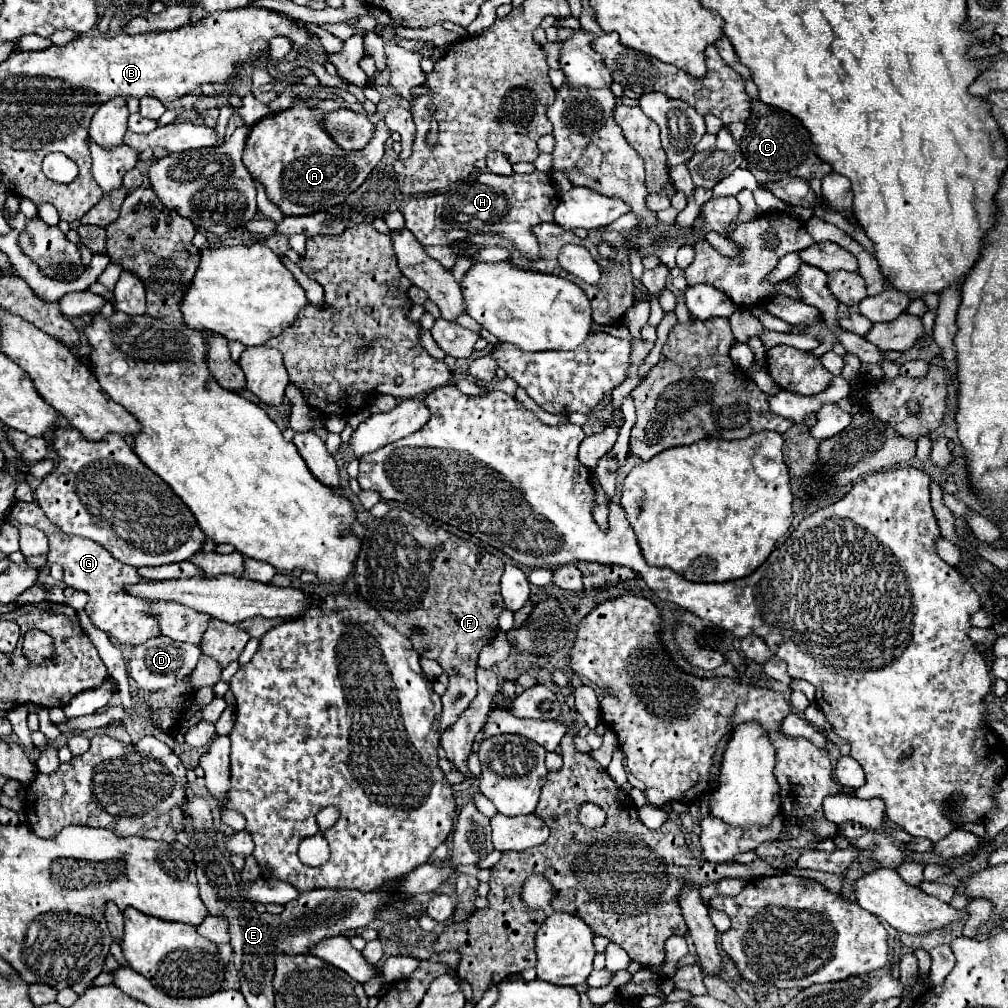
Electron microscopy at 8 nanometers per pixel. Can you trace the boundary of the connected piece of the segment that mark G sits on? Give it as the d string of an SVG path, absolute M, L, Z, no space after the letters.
M16 501L14 507L10 509L6 521L12 523L12 525L16 525L16 523L18 525L32 525L32 527L36 527L36 529L40 529L48 535L50 563L62 565L66 585L72 585L74 589L88 593L88 597L90 597L88 607L86 607L88 617L92 619L92 623L98 629L106 631L116 643L126 645L126 647L136 647L136 645L146 643L148 639L160 635L158 617L148 613L148 609L152 607L152 601L126 593L126 585L142 583L142 577L138 575L136 567L120 563L100 543L94 543L94 541L82 539L82 537L70 537L70 535L62 533L60 529L48 531L48 525L52 525L52 523L48 521L48 517L44 515L44 511L38 507L36 501L32 501L32 503Z

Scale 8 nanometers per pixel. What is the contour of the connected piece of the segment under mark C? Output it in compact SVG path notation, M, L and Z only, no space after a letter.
M752 99L752 115L746 121L746 131L740 143L746 169L752 171L752 175L758 179L760 189L766 189L766 183L770 181L782 181L782 179L822 179L824 175L832 173L832 167L822 161L810 145L810 133L802 125L800 119L792 117L790 113L764 105L758 99Z

